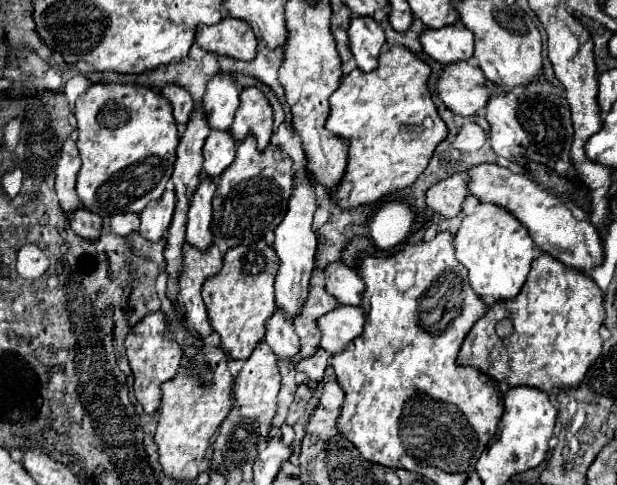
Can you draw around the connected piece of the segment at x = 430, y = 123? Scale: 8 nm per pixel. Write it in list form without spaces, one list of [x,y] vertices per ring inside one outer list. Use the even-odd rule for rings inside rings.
[[[392,46],[380,56],[380,66],[372,72],[360,72],[358,68],[342,76],[342,82],[334,96],[330,98],[330,116],[326,128],[334,134],[348,138],[348,168],[346,174],[332,192],[332,198],[342,208],[356,208],[360,204],[372,204],[384,198],[386,194],[410,186],[428,166],[436,146],[446,140],[448,126],[438,116],[438,110],[432,102],[432,92],[428,88],[428,78],[432,68],[412,54],[404,46]]]

